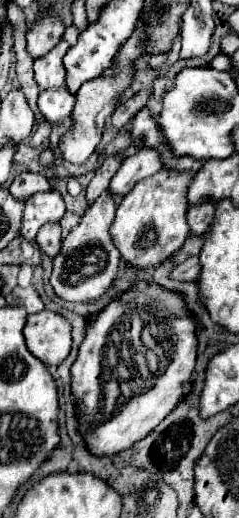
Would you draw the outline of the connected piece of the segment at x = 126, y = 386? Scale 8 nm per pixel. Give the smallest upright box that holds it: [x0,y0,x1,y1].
[71,284,197,456]

